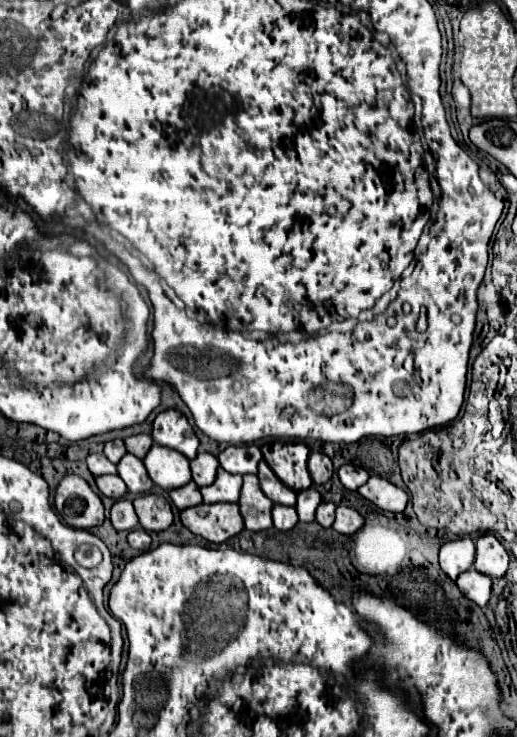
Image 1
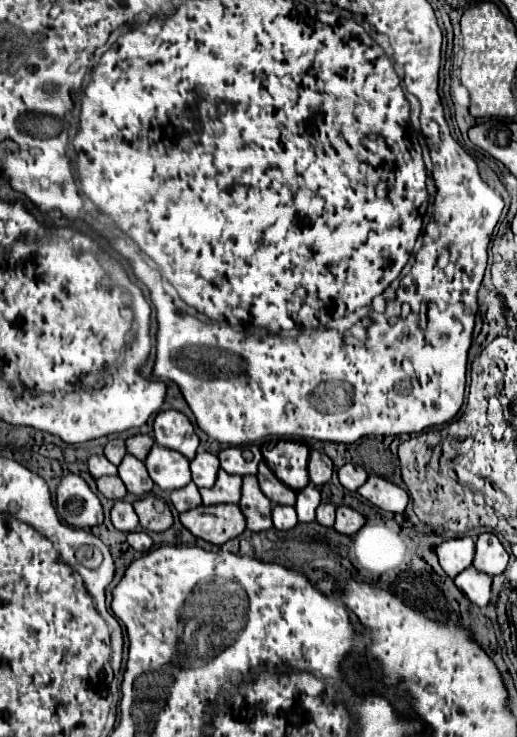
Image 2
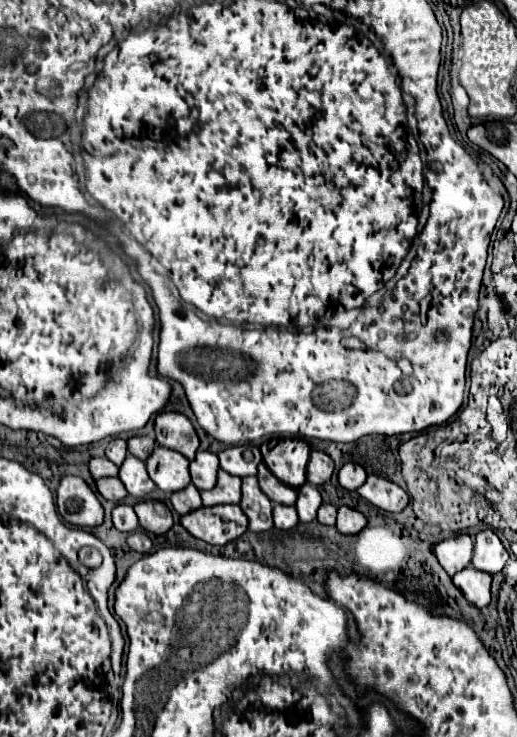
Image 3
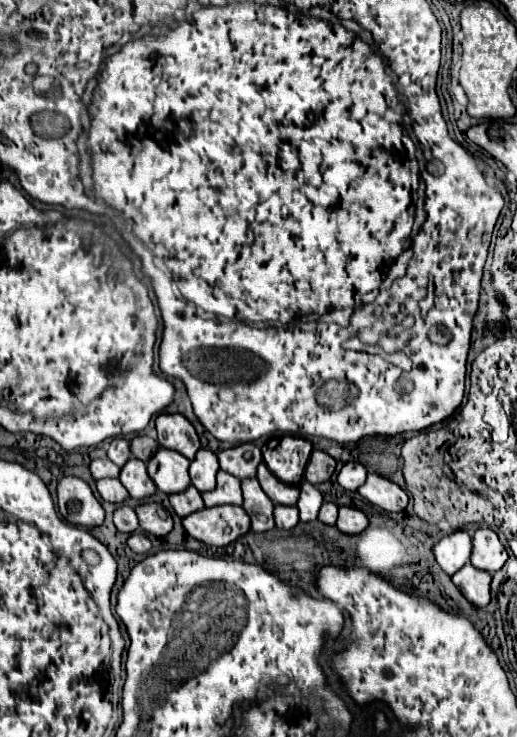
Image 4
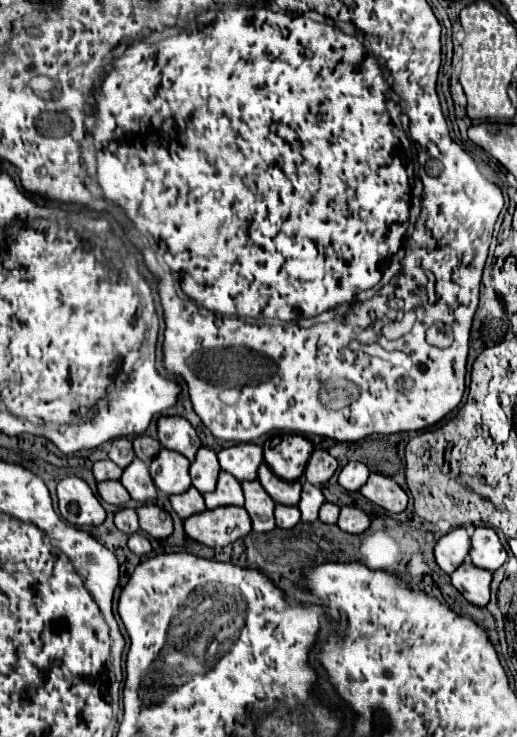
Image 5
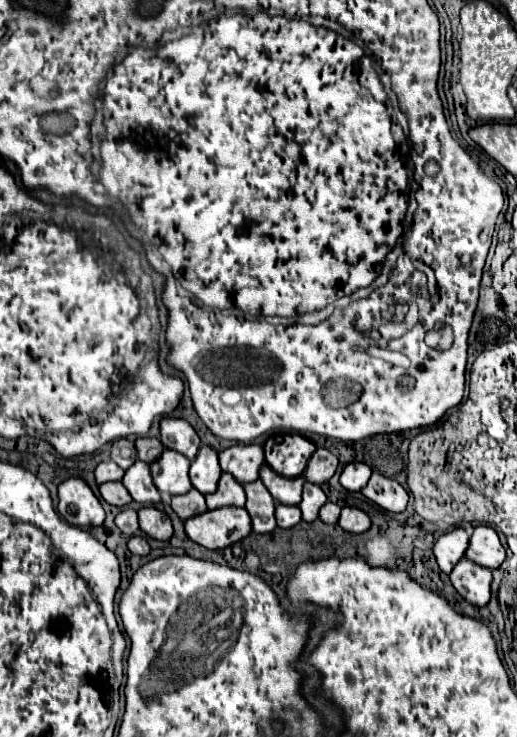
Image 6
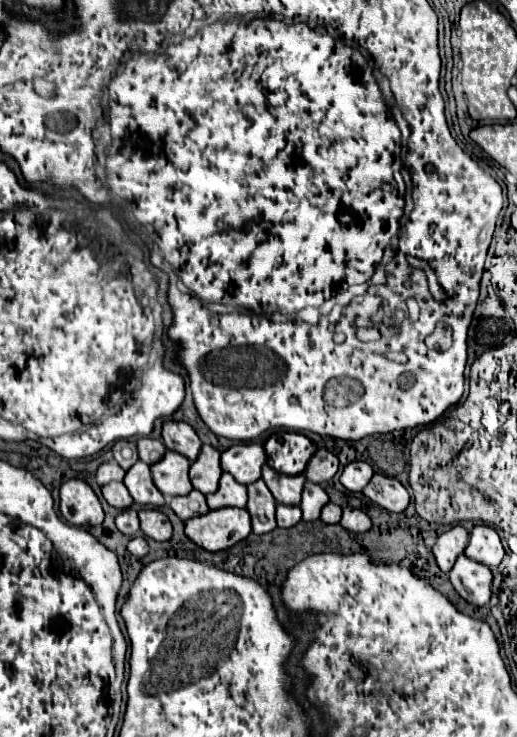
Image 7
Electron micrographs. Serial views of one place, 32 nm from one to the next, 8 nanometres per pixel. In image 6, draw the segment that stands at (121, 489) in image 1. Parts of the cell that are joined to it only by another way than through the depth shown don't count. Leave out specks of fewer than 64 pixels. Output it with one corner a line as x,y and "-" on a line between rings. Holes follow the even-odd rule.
106,482
106,484
100,484
100,494
102,498
112,504
112,506
118,506
118,508
124,508
132,502
130,494
126,492
126,488
120,484
120,482

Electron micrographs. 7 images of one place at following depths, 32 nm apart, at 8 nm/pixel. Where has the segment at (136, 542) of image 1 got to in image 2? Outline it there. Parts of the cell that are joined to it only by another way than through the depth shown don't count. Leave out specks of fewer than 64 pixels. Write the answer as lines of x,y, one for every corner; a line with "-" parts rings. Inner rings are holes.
130,532
128,534
128,544
134,548
134,550
140,550
140,552
148,552
150,546
152,546
152,538
146,534
146,532

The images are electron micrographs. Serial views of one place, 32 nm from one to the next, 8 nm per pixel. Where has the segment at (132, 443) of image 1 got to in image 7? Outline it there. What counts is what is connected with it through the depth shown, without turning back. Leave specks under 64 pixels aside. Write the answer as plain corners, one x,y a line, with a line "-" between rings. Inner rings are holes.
140,438
136,446
138,446
140,460
146,462
146,464
158,462
162,458
162,454
166,452
166,446
160,440
156,440
156,438

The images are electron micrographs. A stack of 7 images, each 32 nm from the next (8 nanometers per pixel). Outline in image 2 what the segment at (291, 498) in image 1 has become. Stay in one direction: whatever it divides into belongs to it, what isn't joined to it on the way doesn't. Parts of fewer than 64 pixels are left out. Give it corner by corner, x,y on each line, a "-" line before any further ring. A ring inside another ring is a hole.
266,462
258,464
258,480
260,480
260,488
262,492
274,502
274,504
286,504
286,506
294,506
296,500
296,492
292,488
288,488
286,484
282,484
272,470
266,466

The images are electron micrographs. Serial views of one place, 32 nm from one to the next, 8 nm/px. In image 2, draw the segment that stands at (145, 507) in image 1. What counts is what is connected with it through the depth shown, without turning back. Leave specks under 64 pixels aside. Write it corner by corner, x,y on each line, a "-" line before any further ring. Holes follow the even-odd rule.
144,496
134,502
134,510
140,518
140,526
150,532
164,532
172,526
170,506
156,496

